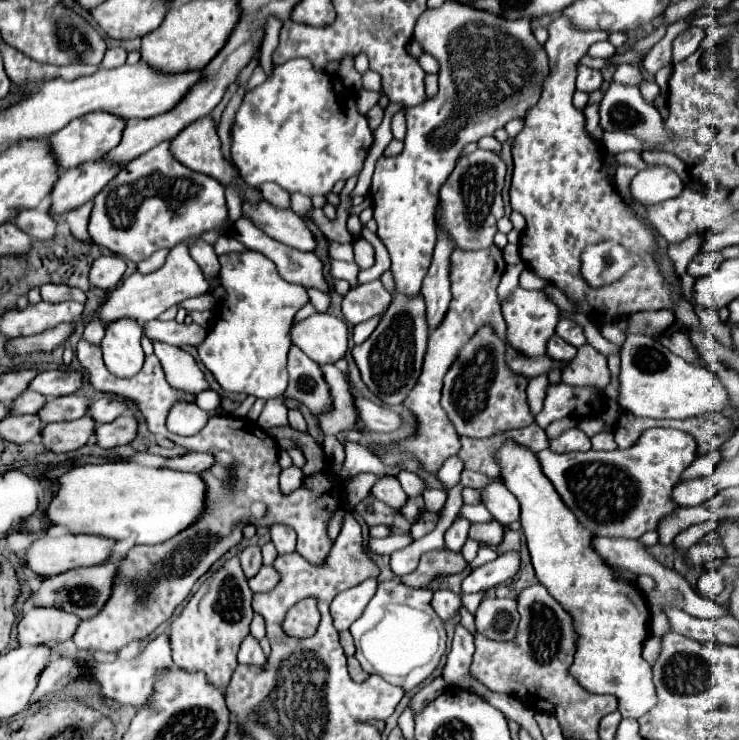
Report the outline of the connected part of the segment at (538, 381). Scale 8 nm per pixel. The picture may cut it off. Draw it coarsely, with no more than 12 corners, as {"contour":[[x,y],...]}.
{"contour":[[547,374],[529,380],[527,402],[531,414],[543,408]]}

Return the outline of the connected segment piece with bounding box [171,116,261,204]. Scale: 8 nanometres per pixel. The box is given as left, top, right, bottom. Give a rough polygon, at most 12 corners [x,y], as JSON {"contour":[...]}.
{"contour":[[211,116],[191,122],[171,140],[187,168],[239,188],[247,204],[261,202],[223,156]]}

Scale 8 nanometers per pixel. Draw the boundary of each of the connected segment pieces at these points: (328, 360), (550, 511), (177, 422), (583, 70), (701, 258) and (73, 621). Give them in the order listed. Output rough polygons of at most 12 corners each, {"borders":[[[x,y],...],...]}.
{"borders":[[[315,312],[291,326],[291,340],[317,364],[349,348],[341,318]],[[513,440],[495,452],[535,578],[573,614],[571,676],[655,706],[645,594],[613,578]],[[179,400],[171,406],[167,428],[173,434],[193,436],[217,408],[205,412],[195,402]],[[577,66],[577,90],[593,92],[601,86],[599,70]],[[701,252],[691,260],[687,272],[703,278],[715,272],[723,256]],[[29,608],[17,622],[21,645],[65,642],[79,618]]]}

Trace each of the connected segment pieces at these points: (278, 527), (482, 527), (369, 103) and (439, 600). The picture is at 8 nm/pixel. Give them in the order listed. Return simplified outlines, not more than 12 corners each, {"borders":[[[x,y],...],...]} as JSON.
{"borders":[[[285,524],[269,526],[279,554],[295,550],[295,532]],[[497,520],[471,524],[469,538],[499,546],[503,526]],[[357,92],[359,112],[367,114],[381,98],[381,92]],[[435,590],[431,606],[443,620],[457,614],[461,598]]]}

